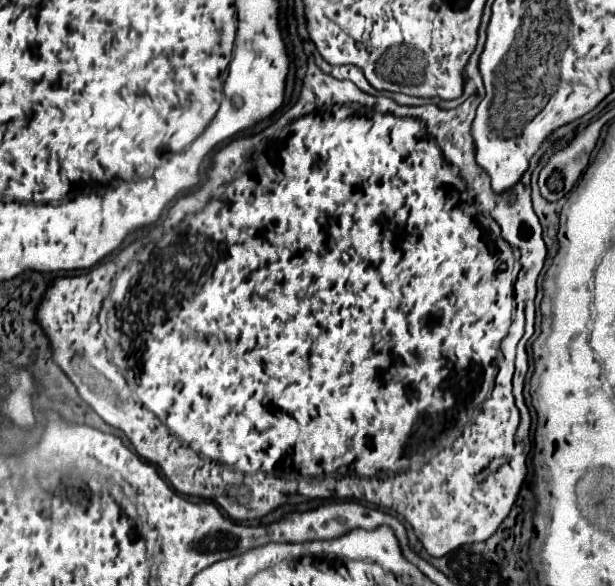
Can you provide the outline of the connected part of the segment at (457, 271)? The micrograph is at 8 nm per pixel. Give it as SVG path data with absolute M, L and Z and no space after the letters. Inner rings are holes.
M310 55L307 59L308 72L306 72L306 78L304 78L304 86L302 86L302 94L298 98L298 102L278 118L278 122L274 122L270 128L266 128L262 134L258 136L252 136L252 138L240 138L240 140L234 140L228 148L224 148L220 154L224 158L218 160L218 154L216 154L216 164L212 166L212 176L208 180L206 186L202 186L198 192L190 194L190 196L184 196L178 200L178 204L170 210L168 218L160 224L156 224L152 228L152 232L146 236L146 238L137 239L134 244L136 245L136 256L134 260L128 264L128 268L124 268L116 278L114 278L114 286L110 288L112 290L112 300L114 300L114 314L108 318L112 322L112 340L114 344L108 344L106 340L100 338L100 324L98 324L98 314L100 314L100 302L104 302L105 298L109 295L109 286L112 280L108 280L104 276L104 268L98 266L96 270L88 272L88 274L82 274L82 276L64 276L64 278L56 278L50 286L50 290L46 292L46 298L42 300L40 308L38 308L38 320L40 320L40 326L46 330L50 342L52 342L52 348L54 348L54 360L60 364L60 368L68 374L68 378L76 384L78 388L78 394L82 396L82 400L86 404L90 404L96 414L108 422L110 426L122 430L128 440L132 442L132 446L136 448L136 452L148 460L148 462L154 462L162 468L164 476L172 482L172 486L182 492L182 494L188 494L188 496L196 496L196 498L202 498L202 500L208 500L220 508L224 508L224 512L232 518L232 520L254 520L254 518L262 518L266 516L268 512L276 510L280 504L298 504L298 502L304 502L308 498L336 498L336 500L358 500L358 502L370 502L370 504L376 504L376 506L386 506L386 508L392 508L394 512L398 512L400 516L404 516L412 526L414 526L414 534L418 536L418 540L424 544L424 548L428 550L430 556L444 556L452 550L456 550L458 546L462 544L470 544L470 542L484 542L488 540L494 530L504 522L504 518L508 516L508 512L512 510L518 494L520 494L520 488L526 480L526 474L528 474L528 468L526 468L526 458L524 460L514 460L514 452L516 452L516 440L512 436L512 432L516 434L518 426L520 426L520 412L516 408L516 402L514 402L514 396L512 396L512 376L515 371L515 357L516 349L520 338L525 333L525 314L524 314L524 300L519 300L518 290L536 290L536 280L540 276L540 270L544 268L544 258L546 258L546 244L542 240L542 226L538 222L538 216L534 214L532 210L532 202L530 202L530 172L520 180L518 186L514 186L512 190L508 190L506 194L494 194L490 190L490 182L486 178L486 174L476 166L474 162L474 144L472 144L472 136L470 136L470 124L474 120L474 114L476 114L476 106L480 104L482 100L482 92L478 94L472 94L468 96L458 108L452 108L452 110L442 110L438 108L436 104L426 104L426 106L420 106L420 98L414 98L414 96L406 96L406 94L392 94L392 92L384 92L384 96L388 98L374 98L378 94L378 90L374 90L360 68L356 66L334 66L332 68L332 76L324 74L318 66L316 66L314 56ZM244 144L252 144L252 158L248 158L248 152L244 152ZM478 204L488 204L488 210L478 210ZM320 476L320 486L324 486L324 492L300 492L300 480L304 478L304 482L312 482L312 478L318 478Z

